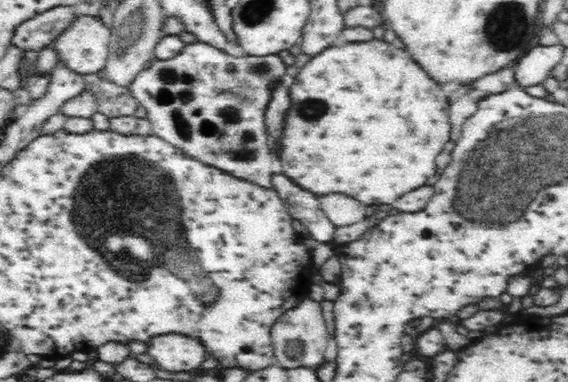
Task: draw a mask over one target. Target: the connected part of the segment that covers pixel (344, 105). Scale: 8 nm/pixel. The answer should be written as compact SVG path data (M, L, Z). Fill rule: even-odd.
M380 40L326 48L300 68L289 86L290 108L284 116L286 124L282 124L280 162L284 176L300 188L316 196L342 192L366 206L392 204L436 174L436 156L450 140L448 98L442 96L442 88L422 72L408 52Z

